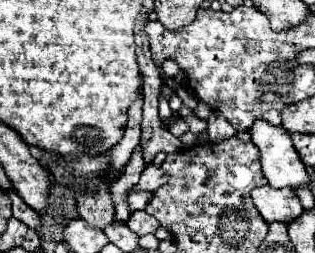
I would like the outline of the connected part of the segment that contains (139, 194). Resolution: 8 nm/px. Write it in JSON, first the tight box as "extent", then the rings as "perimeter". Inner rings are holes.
{"extent":[128,191,154,211],"perimeter":[[[132,191],[130,197],[128,197],[128,203],[130,203],[130,209],[136,211],[136,209],[144,209],[146,203],[152,199],[154,193],[150,191]]]}

